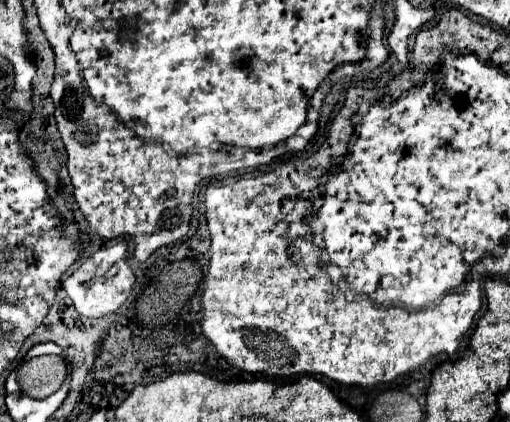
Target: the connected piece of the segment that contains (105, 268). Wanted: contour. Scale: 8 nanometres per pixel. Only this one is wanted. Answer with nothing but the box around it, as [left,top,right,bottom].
[66,240,136,318]

